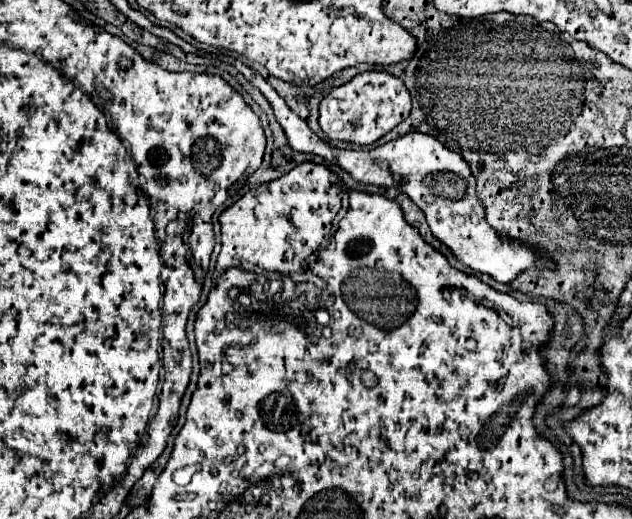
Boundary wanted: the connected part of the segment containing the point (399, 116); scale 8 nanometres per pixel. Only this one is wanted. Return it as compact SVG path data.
M362 72L350 82L336 86L320 102L320 128L334 140L354 144L374 144L378 138L408 118L412 108L410 94L400 78L390 72Z

